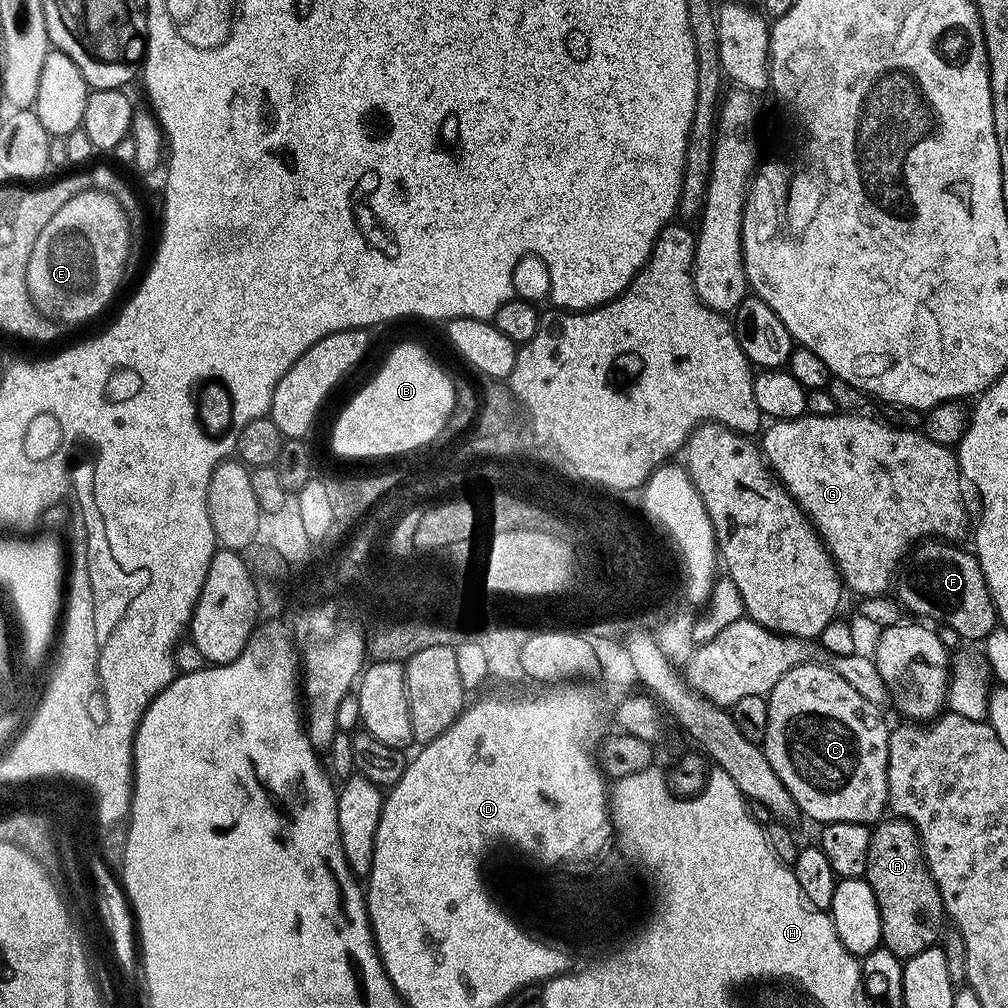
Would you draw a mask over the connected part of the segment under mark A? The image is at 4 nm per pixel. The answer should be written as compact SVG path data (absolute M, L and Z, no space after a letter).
M884 818L872 828L863 879L867 880L870 890L874 890L878 902L883 947L891 950L900 961L908 961L939 941L936 939L944 924L946 928L944 903L928 869L918 830L909 820Z

